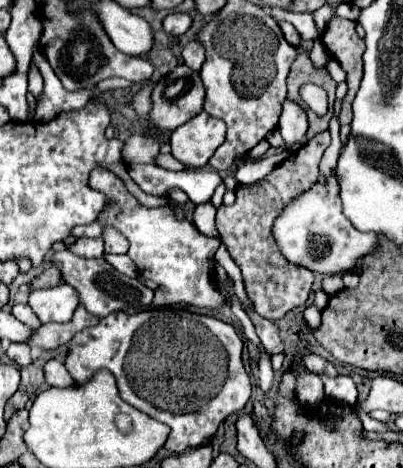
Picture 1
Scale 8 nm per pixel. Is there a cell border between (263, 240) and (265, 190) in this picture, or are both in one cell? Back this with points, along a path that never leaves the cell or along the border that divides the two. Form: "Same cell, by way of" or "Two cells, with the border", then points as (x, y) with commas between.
Same cell, by way of (267, 214)

